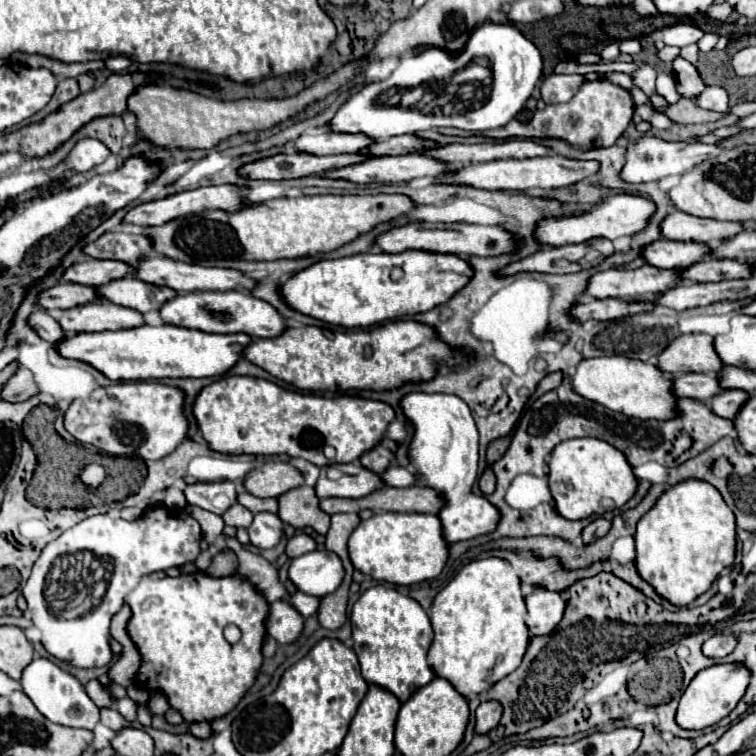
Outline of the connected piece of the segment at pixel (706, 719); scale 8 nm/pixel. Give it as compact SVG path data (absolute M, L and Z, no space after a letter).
M731 662L731 664L713 664L705 670L701 670L691 684L685 688L679 708L677 708L677 724L681 728L691 728L691 730L701 730L707 726L717 724L721 718L729 716L739 700L743 698L747 686L751 682L751 670L743 666L741 662Z

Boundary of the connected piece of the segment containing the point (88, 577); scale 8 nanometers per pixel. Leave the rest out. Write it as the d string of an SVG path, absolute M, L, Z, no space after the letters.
M155 506L141 518L127 522L111 514L89 516L73 528L65 530L59 538L51 540L23 586L23 598L29 604L31 620L41 630L41 642L47 652L59 660L71 660L77 668L101 668L113 662L111 652L111 618L125 606L127 596L139 586L143 578L153 572L167 572L169 568L181 568L187 562L195 562L201 554L201 526L183 510L171 510L167 506Z

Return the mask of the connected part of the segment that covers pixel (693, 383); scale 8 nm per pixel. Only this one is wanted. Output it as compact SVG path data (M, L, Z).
M683 374L671 378L671 392L675 398L695 398L697 402L709 402L721 392L717 376L713 374Z

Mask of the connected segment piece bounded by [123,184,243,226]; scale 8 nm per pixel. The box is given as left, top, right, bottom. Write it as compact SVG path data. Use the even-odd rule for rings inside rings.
M223 184L223 186L201 186L195 190L185 190L185 192L177 192L159 200L151 200L151 202L143 202L139 206L133 206L125 218L123 224L135 224L135 226L159 226L165 224L173 218L191 214L191 212L201 212L201 210L211 210L211 208L221 208L221 210L229 210L235 212L239 210L243 204L243 200L239 198L239 188L231 186L231 184Z

